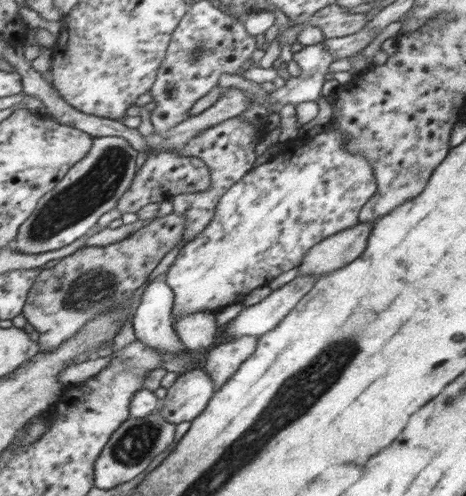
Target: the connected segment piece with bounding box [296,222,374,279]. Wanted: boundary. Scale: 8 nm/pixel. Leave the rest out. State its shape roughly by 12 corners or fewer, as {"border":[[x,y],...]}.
{"border":[[373,223],[321,239],[296,274],[318,279],[349,264],[366,248]]}

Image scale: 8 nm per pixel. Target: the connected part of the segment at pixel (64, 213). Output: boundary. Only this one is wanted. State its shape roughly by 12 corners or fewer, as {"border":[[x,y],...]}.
{"border":[[121,136],[95,138],[83,159],[20,224],[15,251],[81,238],[136,172]]}

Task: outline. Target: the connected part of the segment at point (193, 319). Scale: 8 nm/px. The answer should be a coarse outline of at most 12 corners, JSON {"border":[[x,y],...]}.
{"border":[[192,312],[172,328],[188,350],[209,346],[219,329],[215,313]]}

